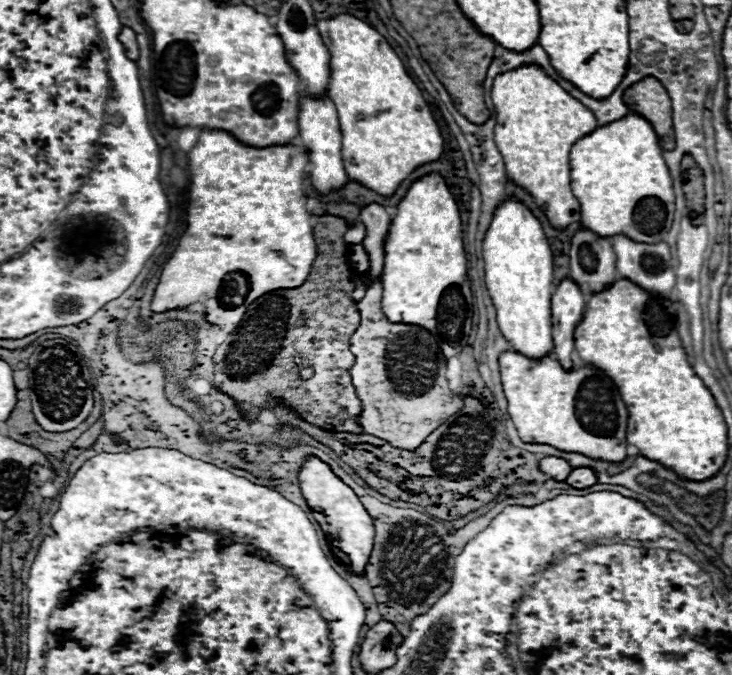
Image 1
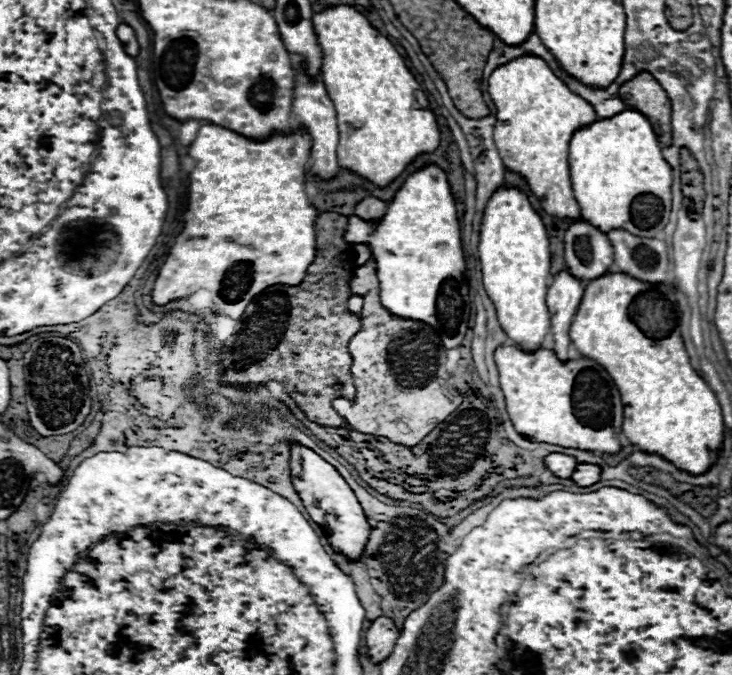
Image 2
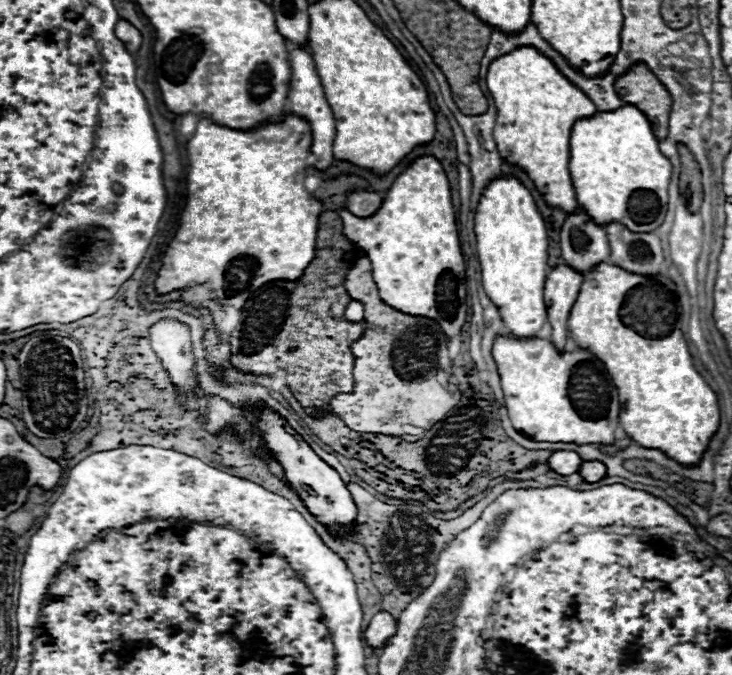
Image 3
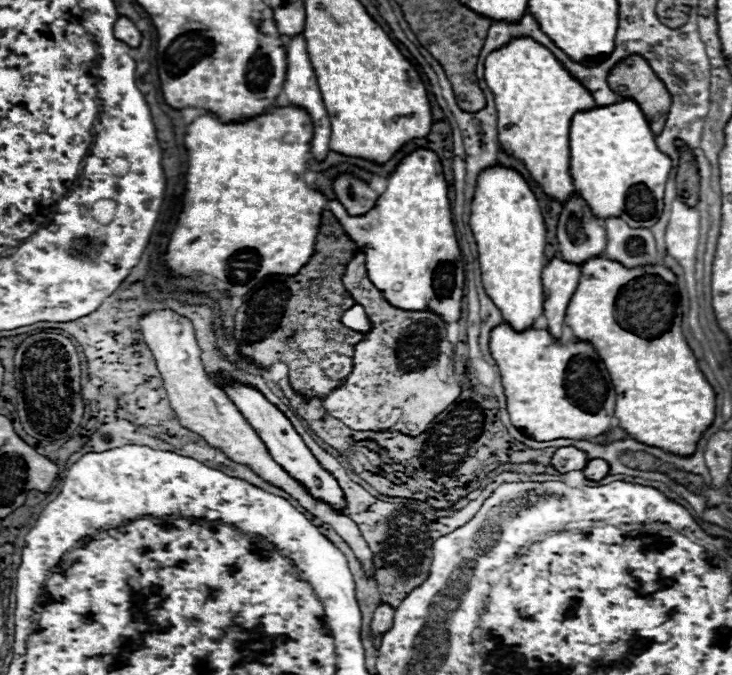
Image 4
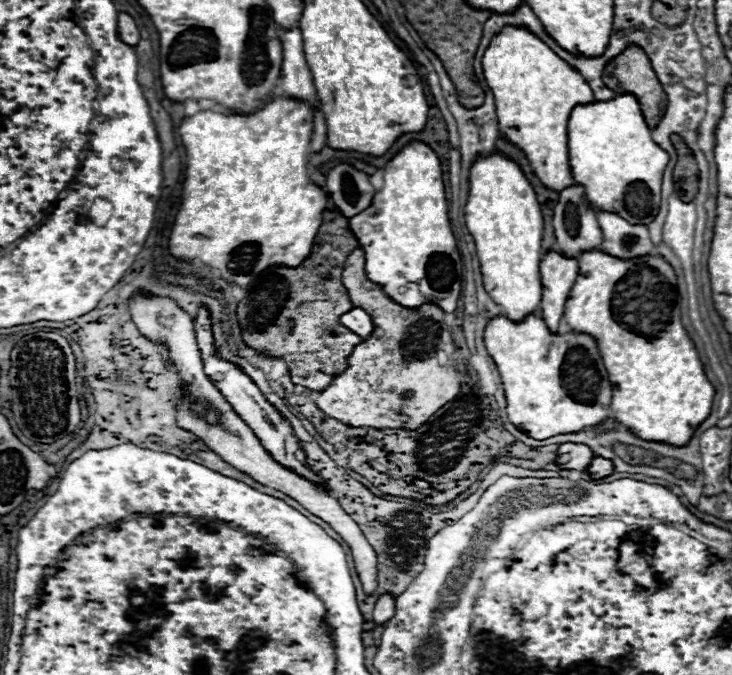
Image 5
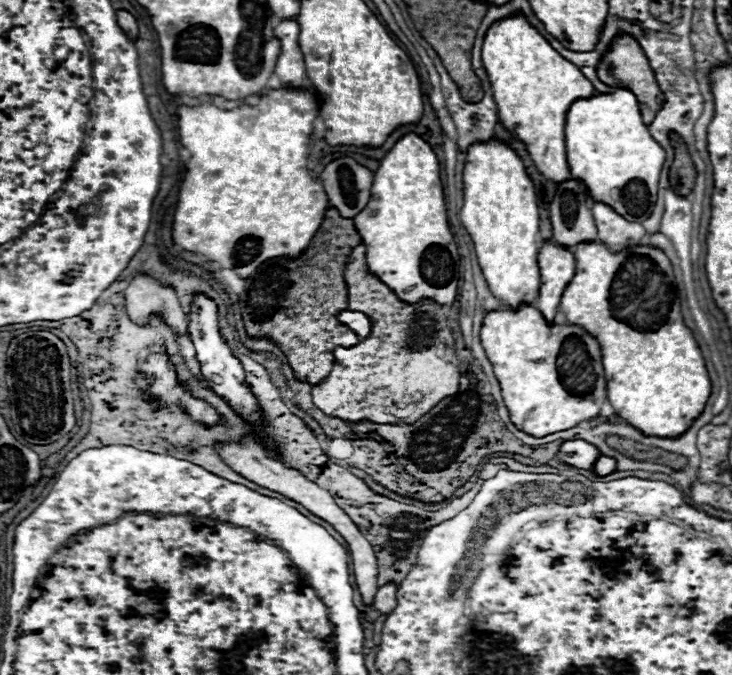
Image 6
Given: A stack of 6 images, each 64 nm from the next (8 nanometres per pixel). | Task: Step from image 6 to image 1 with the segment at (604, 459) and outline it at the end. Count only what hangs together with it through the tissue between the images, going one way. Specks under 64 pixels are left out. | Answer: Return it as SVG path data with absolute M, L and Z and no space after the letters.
M582 466L582 468L574 468L566 482L572 484L574 488L586 488L586 486L596 484L596 482L598 482L598 476L596 476L596 472L594 472L592 468Z

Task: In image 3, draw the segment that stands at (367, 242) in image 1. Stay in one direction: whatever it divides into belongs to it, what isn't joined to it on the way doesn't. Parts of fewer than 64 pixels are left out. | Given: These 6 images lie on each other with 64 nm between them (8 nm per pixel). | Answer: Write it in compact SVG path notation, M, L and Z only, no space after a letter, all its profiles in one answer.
M350 190L346 194L346 208L354 216L372 216L382 204L382 196L366 190Z

